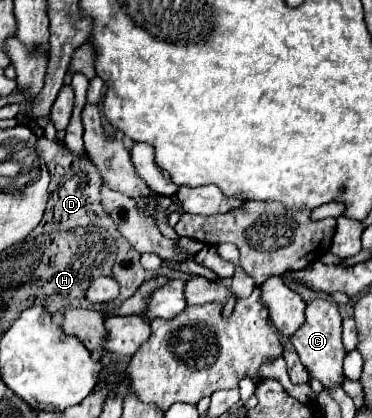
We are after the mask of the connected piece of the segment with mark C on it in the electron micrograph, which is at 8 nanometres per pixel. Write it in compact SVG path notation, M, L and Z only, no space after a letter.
M312 299L306 303L304 311L304 323L296 333L290 337L290 343L294 345L296 353L300 355L300 361L308 369L312 379L318 379L326 389L340 385L344 379L342 373L342 359L346 355L346 349L342 345L342 317L338 311L338 305L328 299Z

